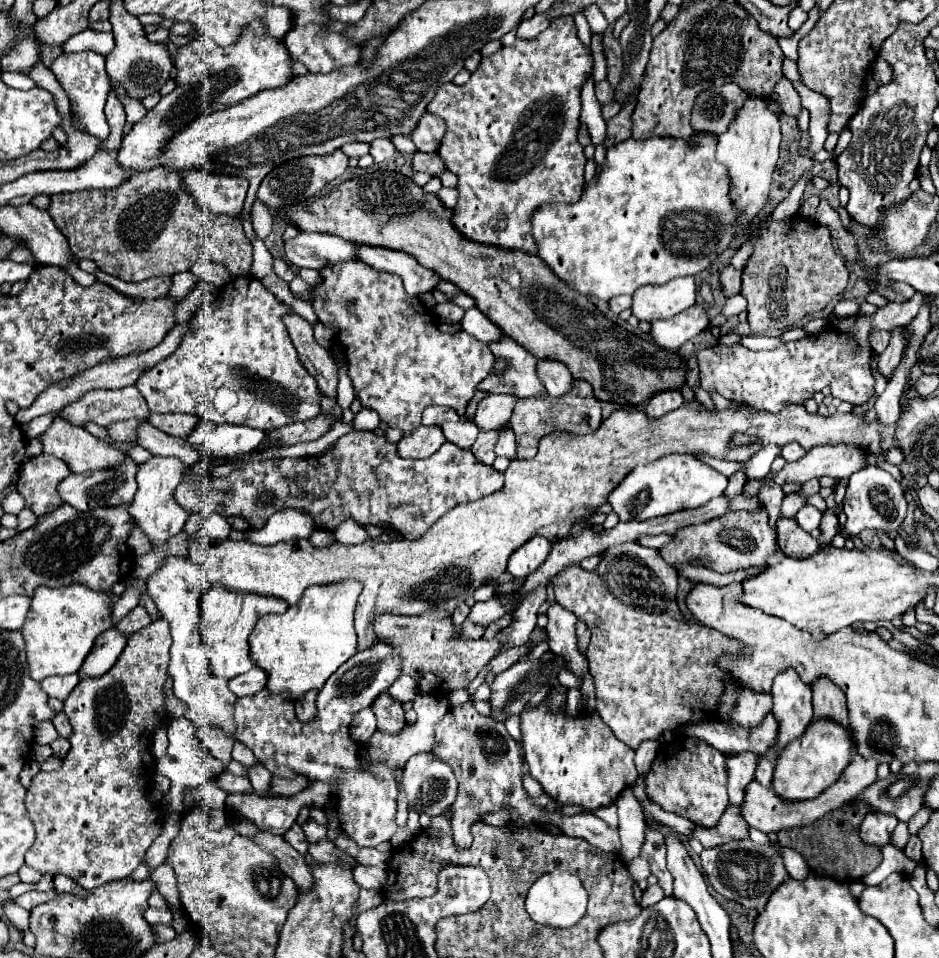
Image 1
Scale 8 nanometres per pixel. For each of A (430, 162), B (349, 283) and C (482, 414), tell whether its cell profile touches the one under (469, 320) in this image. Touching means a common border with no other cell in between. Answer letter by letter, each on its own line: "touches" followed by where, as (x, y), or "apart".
A: apart
B: touches (474, 336)
C: apart

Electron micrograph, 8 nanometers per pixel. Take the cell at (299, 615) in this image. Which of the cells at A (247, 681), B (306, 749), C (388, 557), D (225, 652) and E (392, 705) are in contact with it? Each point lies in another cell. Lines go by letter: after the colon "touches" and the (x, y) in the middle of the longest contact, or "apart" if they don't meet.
A: touches (265, 673)
B: touches (338, 669)
C: touches (355, 606)
D: touches (253, 629)
E: apart

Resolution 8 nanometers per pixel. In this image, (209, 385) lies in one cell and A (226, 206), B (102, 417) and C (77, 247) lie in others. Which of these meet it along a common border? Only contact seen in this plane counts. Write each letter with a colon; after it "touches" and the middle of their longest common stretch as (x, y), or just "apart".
A: apart
B: touches (143, 398)
C: touches (241, 276)

